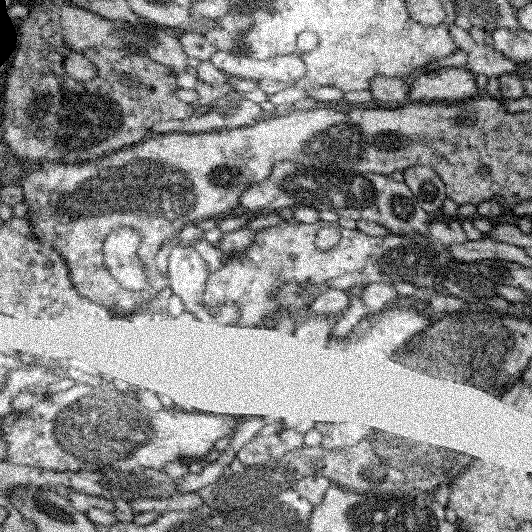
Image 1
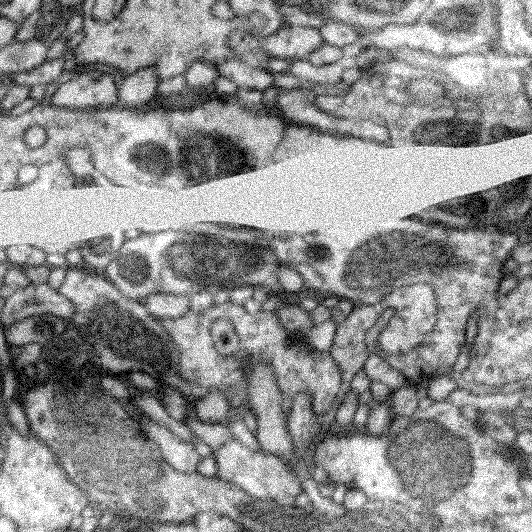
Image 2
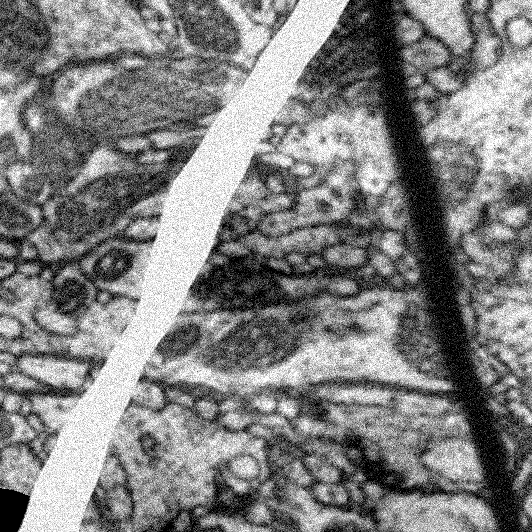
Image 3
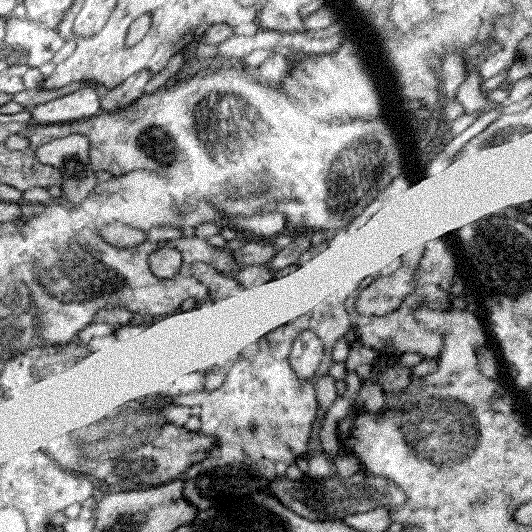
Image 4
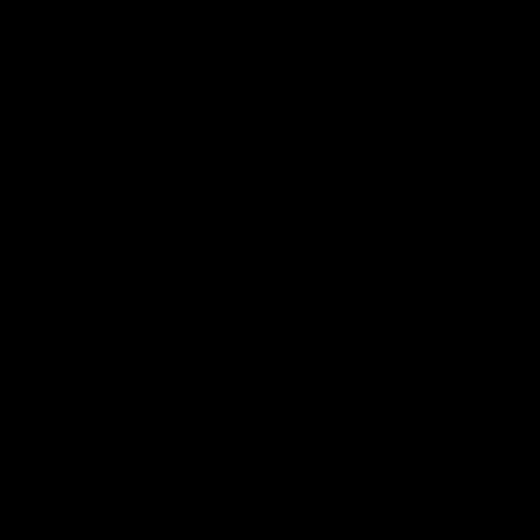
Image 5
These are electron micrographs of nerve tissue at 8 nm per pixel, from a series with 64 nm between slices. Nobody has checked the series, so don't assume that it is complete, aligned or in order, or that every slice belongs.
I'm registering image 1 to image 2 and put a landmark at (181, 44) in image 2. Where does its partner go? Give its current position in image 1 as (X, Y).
(345, 66)

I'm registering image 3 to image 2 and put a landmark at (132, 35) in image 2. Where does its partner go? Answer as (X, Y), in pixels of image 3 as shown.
(135, 438)

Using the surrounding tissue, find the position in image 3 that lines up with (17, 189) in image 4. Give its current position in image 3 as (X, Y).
(9, 274)

